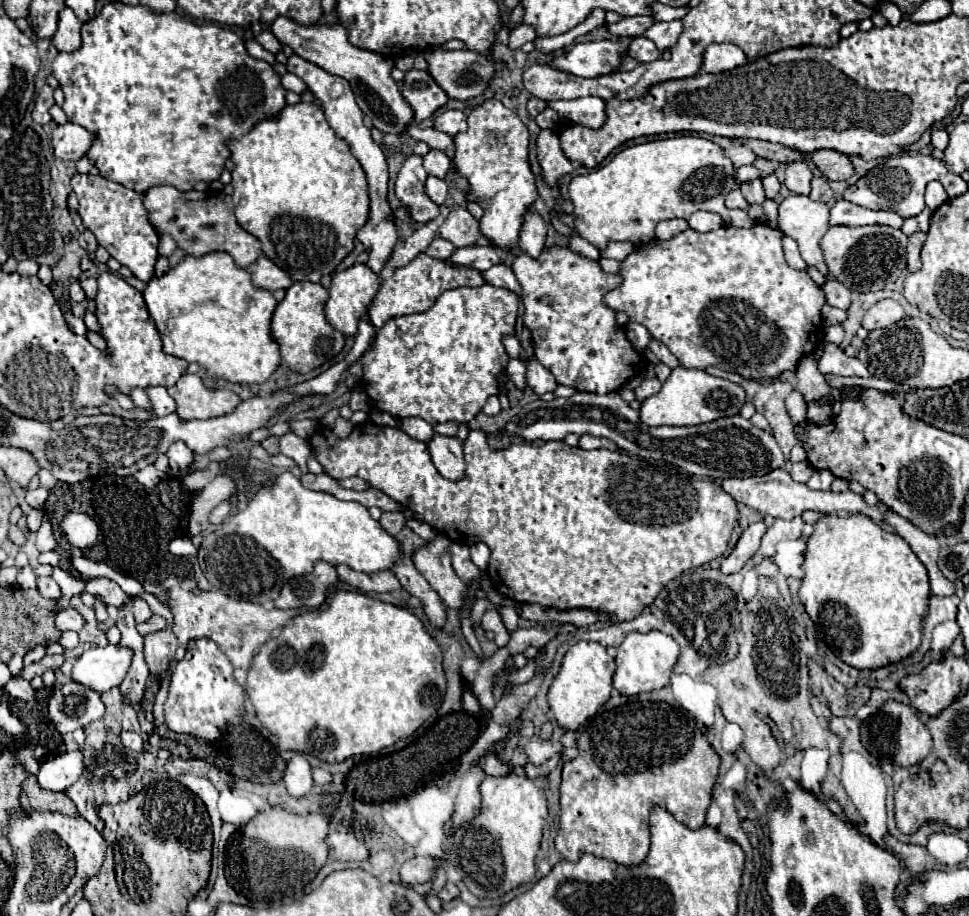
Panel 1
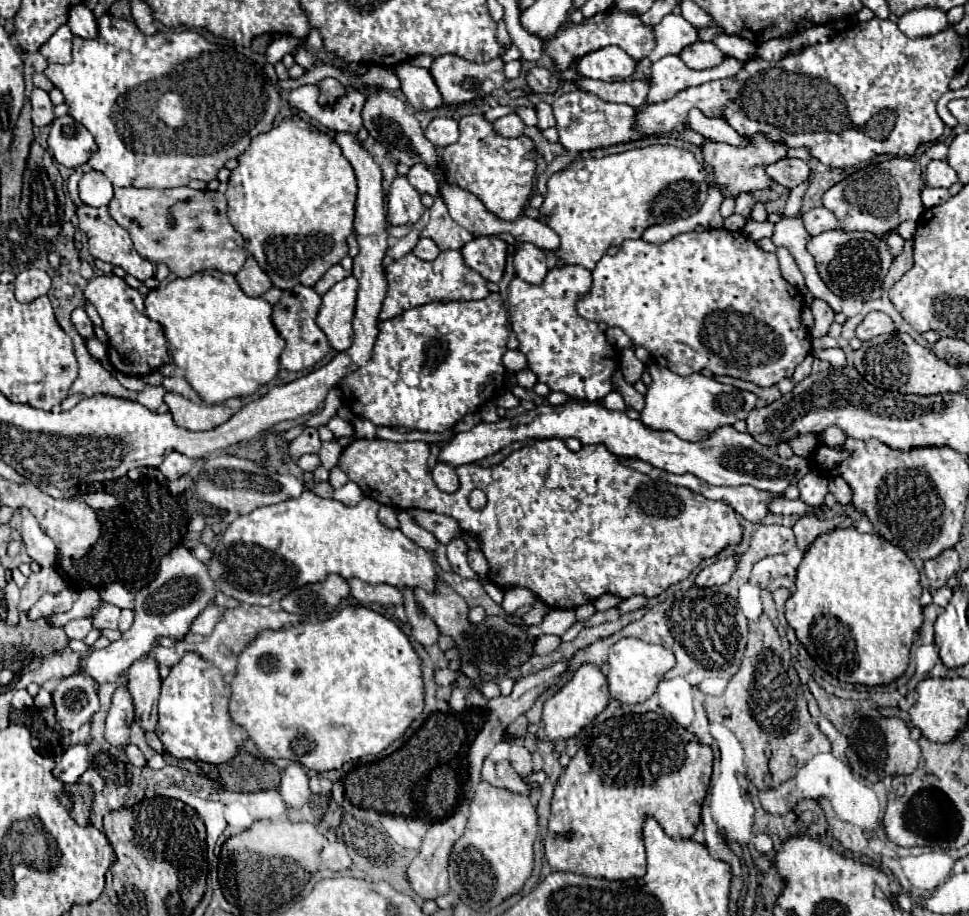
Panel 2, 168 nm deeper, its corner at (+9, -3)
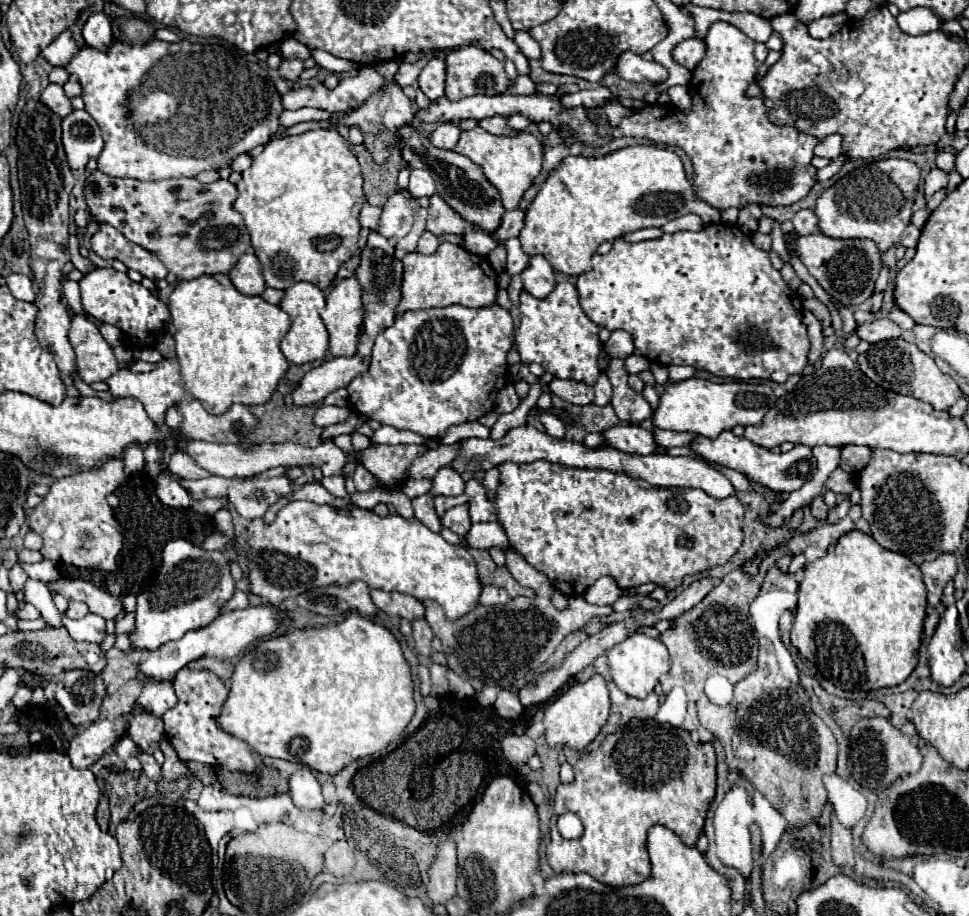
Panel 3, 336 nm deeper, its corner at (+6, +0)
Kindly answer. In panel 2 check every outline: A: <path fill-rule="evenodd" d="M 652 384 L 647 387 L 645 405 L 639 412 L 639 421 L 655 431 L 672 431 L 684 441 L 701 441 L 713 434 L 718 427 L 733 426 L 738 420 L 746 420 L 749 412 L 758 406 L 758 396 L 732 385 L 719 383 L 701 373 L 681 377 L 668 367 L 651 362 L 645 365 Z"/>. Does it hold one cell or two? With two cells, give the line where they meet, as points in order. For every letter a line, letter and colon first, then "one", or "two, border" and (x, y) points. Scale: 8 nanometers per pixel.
A: one

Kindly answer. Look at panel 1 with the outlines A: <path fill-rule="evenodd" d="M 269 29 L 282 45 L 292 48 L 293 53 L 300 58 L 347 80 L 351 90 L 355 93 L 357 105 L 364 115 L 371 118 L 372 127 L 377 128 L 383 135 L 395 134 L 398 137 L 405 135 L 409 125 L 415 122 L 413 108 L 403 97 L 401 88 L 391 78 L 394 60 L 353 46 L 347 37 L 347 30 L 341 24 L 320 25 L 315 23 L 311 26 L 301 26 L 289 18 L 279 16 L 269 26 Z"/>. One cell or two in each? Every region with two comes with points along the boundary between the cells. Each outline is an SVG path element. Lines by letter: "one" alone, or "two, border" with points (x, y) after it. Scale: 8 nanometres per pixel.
A: one

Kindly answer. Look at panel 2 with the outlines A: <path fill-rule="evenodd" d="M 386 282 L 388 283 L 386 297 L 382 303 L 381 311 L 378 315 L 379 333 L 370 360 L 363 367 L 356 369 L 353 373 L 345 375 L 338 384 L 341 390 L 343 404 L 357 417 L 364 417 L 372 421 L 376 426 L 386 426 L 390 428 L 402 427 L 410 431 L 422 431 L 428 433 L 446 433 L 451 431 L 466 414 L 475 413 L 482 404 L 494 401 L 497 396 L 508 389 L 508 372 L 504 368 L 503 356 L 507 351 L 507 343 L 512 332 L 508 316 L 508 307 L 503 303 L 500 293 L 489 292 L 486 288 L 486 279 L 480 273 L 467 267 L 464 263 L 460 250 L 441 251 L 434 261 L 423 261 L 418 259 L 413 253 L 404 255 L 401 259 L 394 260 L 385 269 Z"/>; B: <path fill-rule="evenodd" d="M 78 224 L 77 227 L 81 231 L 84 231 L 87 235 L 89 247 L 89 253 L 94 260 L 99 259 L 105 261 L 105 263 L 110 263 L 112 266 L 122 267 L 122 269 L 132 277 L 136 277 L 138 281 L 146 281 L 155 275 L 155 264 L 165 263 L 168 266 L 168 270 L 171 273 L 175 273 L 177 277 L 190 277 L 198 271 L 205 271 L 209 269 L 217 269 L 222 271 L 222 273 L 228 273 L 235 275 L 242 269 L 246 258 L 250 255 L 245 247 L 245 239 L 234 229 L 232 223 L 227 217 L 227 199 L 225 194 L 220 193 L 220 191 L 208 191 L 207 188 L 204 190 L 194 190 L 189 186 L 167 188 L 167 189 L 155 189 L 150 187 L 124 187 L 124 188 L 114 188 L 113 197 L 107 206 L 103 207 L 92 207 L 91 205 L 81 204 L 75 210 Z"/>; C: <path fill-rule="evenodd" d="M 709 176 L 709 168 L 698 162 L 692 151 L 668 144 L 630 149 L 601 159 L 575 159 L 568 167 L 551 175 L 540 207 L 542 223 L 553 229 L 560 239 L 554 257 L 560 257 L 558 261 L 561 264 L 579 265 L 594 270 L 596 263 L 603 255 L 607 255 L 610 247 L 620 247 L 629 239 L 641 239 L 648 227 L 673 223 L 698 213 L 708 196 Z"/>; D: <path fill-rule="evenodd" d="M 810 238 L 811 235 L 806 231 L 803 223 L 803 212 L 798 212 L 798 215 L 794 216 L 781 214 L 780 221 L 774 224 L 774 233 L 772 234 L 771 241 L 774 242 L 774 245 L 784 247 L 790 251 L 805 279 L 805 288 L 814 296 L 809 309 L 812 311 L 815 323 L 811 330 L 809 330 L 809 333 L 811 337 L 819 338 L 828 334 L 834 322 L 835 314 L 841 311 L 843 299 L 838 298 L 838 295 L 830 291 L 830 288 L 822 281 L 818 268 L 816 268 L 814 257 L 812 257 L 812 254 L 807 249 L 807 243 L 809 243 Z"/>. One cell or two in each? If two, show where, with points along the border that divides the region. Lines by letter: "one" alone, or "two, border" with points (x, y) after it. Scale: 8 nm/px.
A: two, border (488, 291), (482, 298), (472, 300), (425, 302), (379, 322)
B: two, border (108, 206), (109, 214), (129, 233), (133, 248), (154, 264)
C: one
D: two, border (814, 298), (821, 298), (835, 313)

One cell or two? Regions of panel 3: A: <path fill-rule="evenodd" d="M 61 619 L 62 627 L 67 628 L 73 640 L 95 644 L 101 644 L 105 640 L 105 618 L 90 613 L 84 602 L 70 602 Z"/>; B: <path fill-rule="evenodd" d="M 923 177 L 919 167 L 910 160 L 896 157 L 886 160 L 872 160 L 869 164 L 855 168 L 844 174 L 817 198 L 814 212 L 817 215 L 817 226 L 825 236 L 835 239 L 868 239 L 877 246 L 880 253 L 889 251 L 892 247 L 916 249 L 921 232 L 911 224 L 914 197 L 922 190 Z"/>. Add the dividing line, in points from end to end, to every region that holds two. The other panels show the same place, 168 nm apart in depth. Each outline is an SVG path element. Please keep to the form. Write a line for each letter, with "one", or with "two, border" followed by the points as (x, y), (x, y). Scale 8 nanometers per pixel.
A: two, border (89, 613), (87, 612), (80, 618), (71, 618), (65, 614)
B: one

